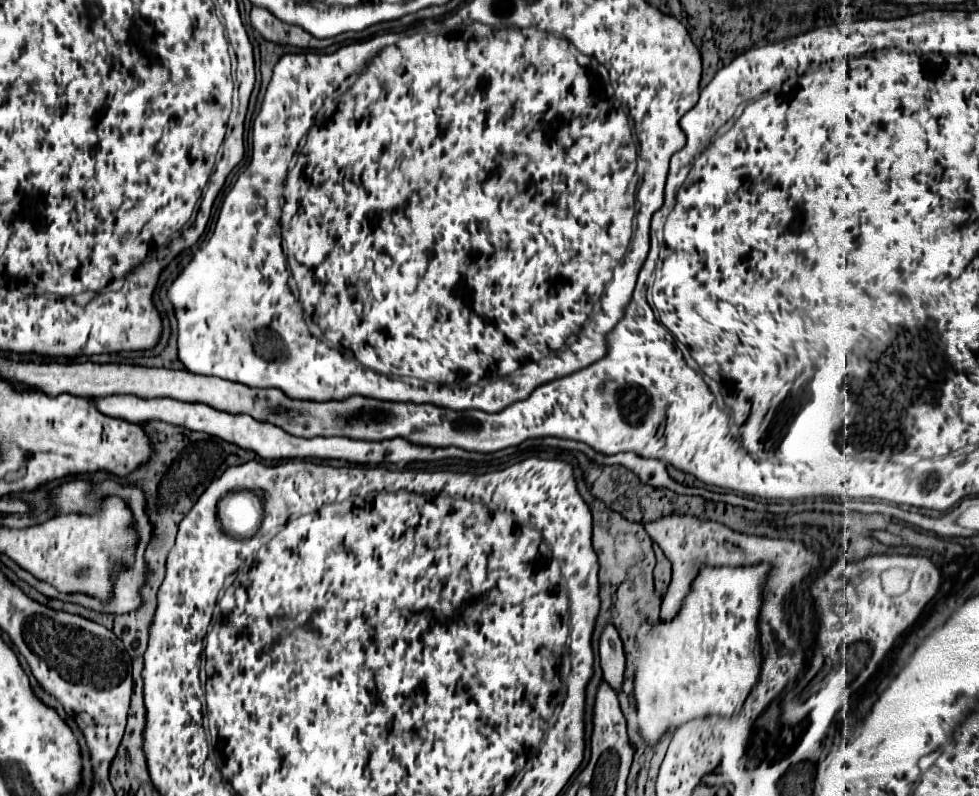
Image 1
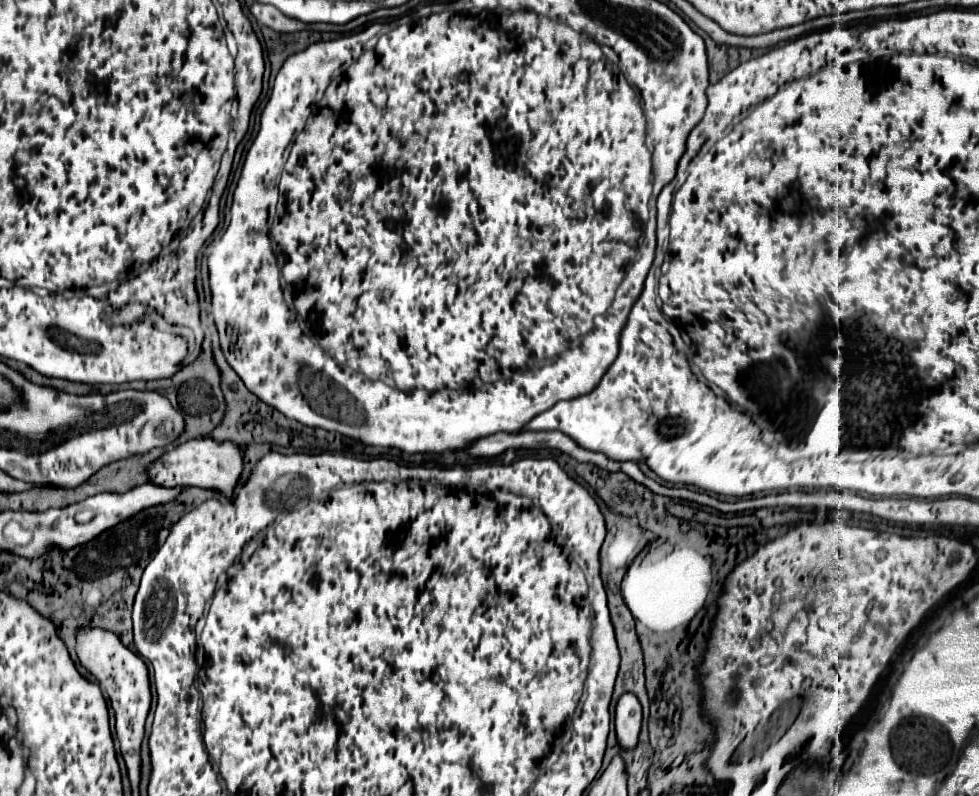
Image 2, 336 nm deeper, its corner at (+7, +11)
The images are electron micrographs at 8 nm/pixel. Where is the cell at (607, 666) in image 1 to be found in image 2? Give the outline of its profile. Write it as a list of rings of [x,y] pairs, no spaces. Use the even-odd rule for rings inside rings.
[[[622,694],[616,706],[616,738],[620,748],[634,750],[642,728],[642,706],[634,694]]]

